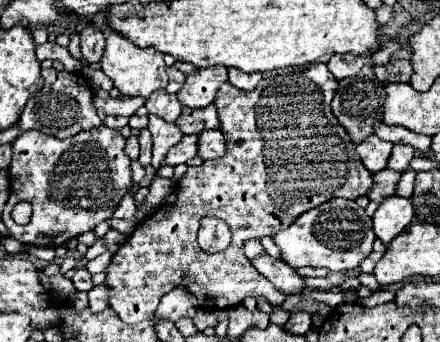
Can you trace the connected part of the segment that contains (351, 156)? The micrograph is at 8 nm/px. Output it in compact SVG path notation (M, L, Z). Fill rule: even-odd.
M309 64L307 68L303 70L293 70L289 74L271 74L271 76L265 76L261 78L261 82L257 84L255 90L251 92L243 92L239 88L235 88L233 84L225 82L219 92L217 92L217 98L215 98L215 106L217 106L217 112L219 112L219 120L221 120L221 130L225 134L225 140L227 140L227 152L223 158L217 158L217 160L205 160L201 166L197 168L189 168L185 172L185 176L175 184L171 196L169 196L169 202L163 204L153 216L145 218L141 224L137 224L137 228L133 230L133 234L129 236L129 240L113 254L111 258L111 264L107 266L105 274L107 274L107 280L105 280L105 286L109 288L109 304L111 308L117 312L117 316L127 322L127 324L137 324L141 320L151 320L153 318L153 312L161 300L161 296L165 296L167 292L171 292L173 288L183 288L187 292L191 292L197 300L199 300L199 308L203 310L225 310L225 308L235 308L239 306L247 296L253 296L253 298L265 298L271 306L281 306L285 302L285 296L273 288L269 284L269 280L265 276L261 276L255 266L249 264L249 258L243 254L243 244L250 239L260 239L265 236L273 237L278 231L291 226L303 212L335 198L335 196L341 196L341 198L351 198L351 200L357 200L361 196L365 196L369 190L371 190L371 172L367 172L367 168L363 168L363 162L359 160L357 152L355 152L355 144L351 142L351 138L347 136L347 130L341 128L341 124L335 120L333 112L331 112L331 100L335 96L335 90L337 90L337 80L335 76L331 76L329 68L325 64ZM203 216L217 216L221 220L225 220L233 232L233 240L231 240L231 246L219 254L207 254L199 248L197 244L197 230L199 230L199 222Z

